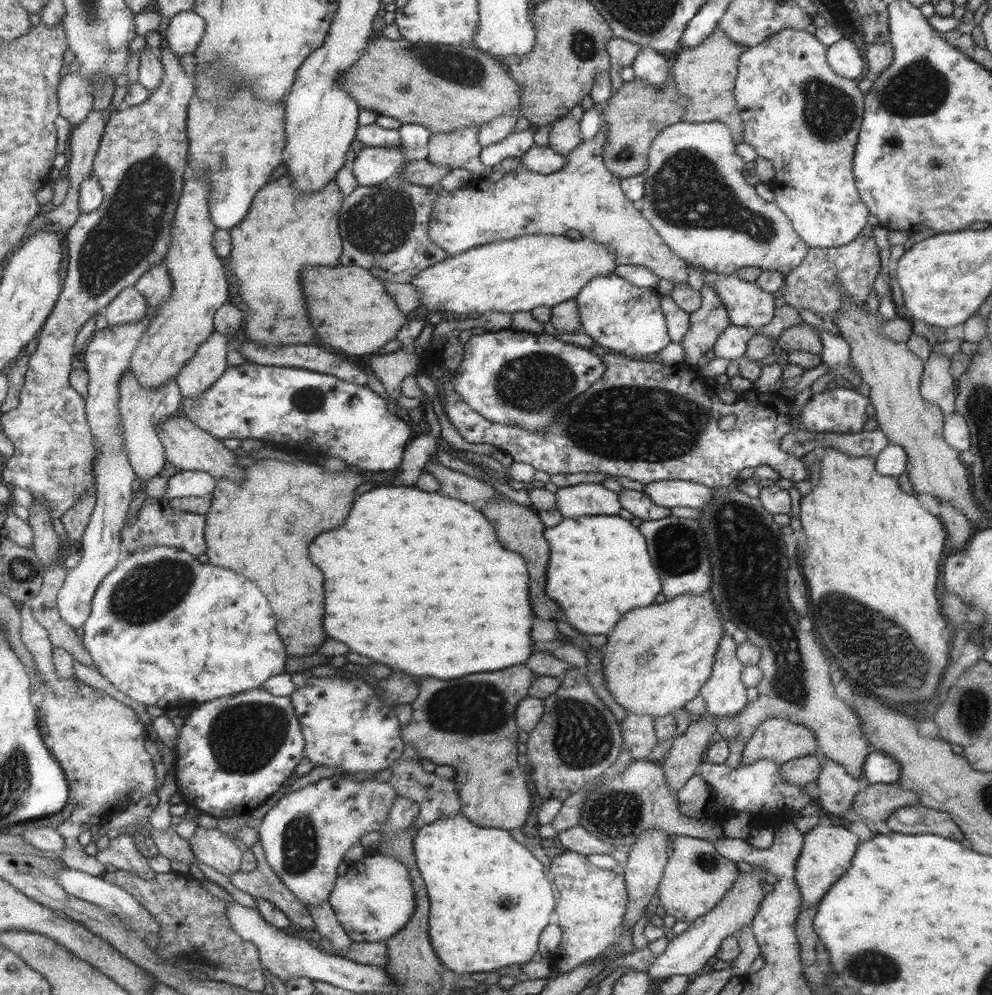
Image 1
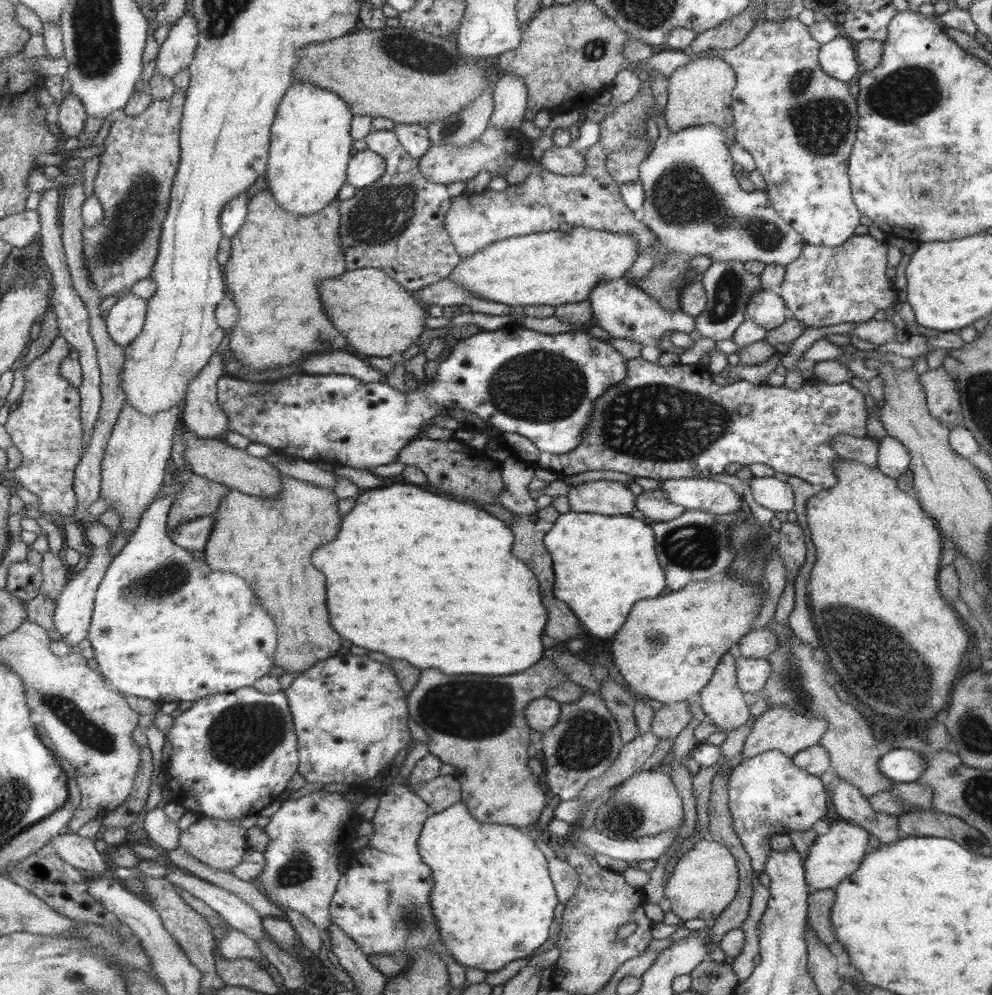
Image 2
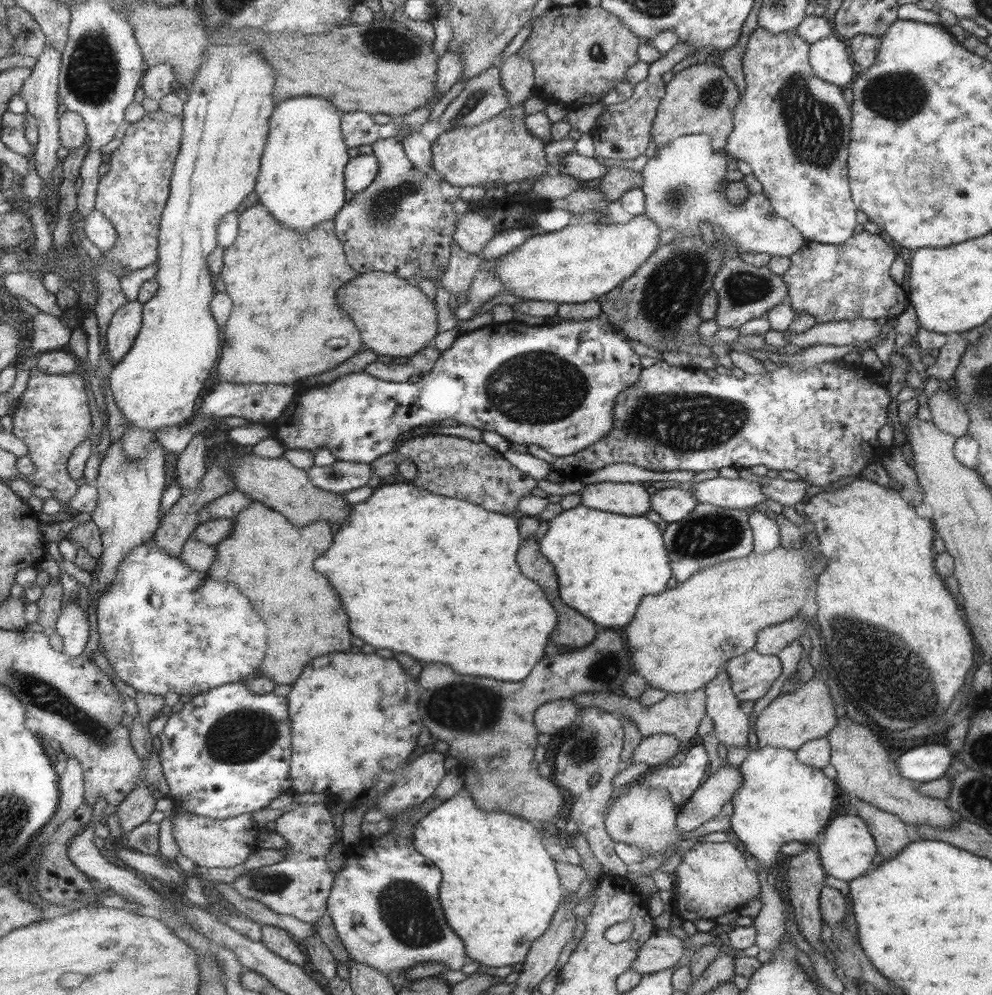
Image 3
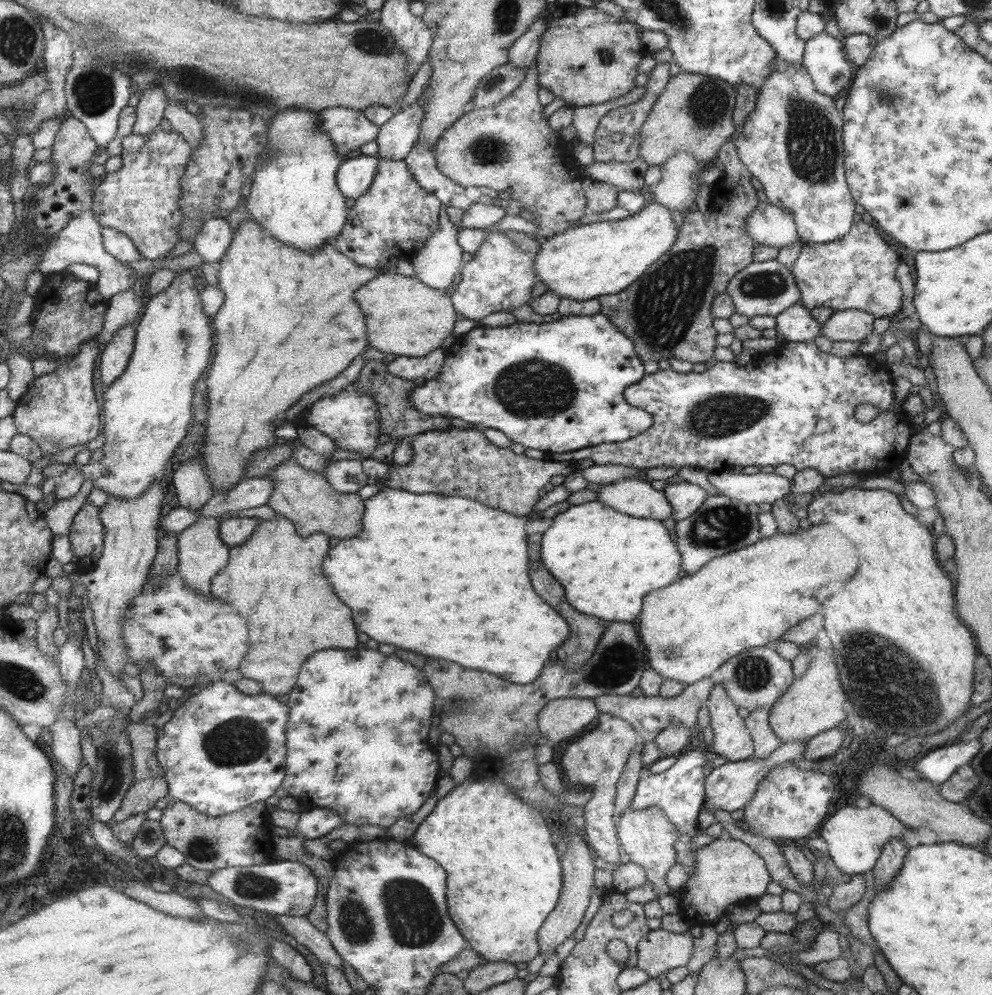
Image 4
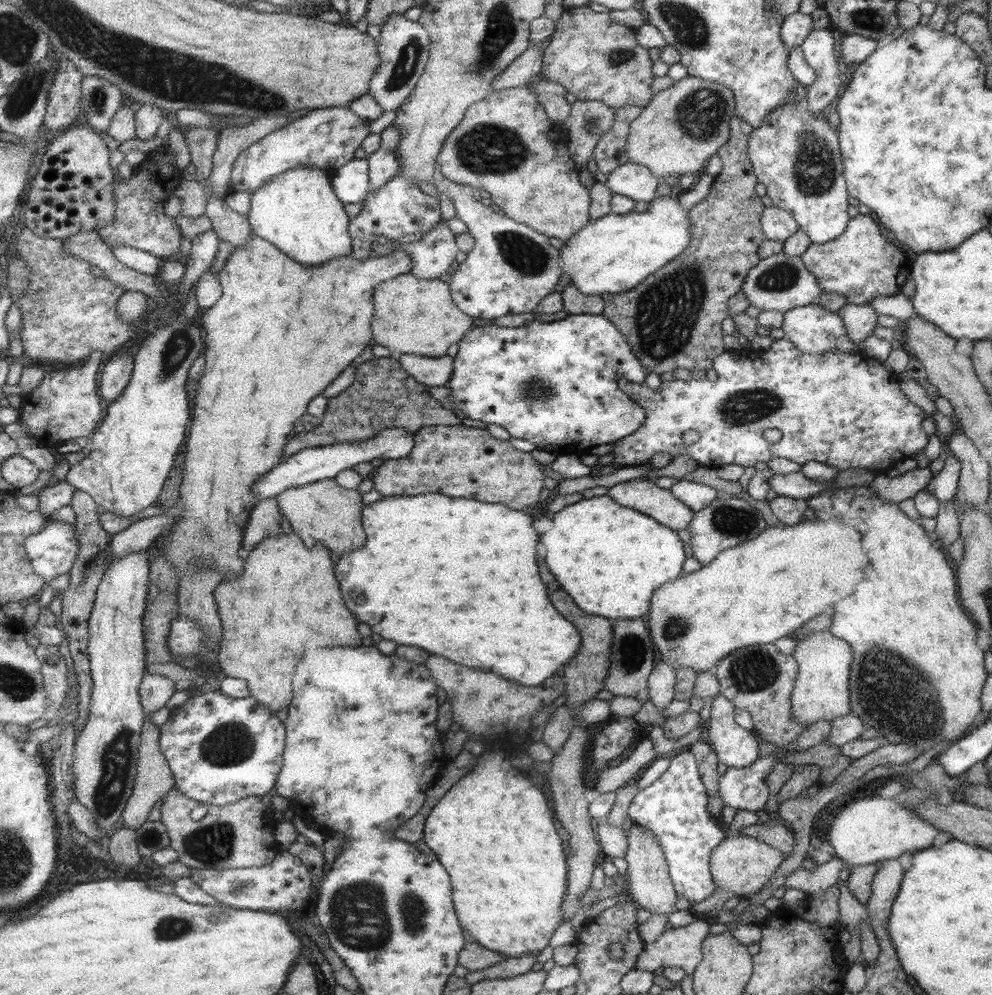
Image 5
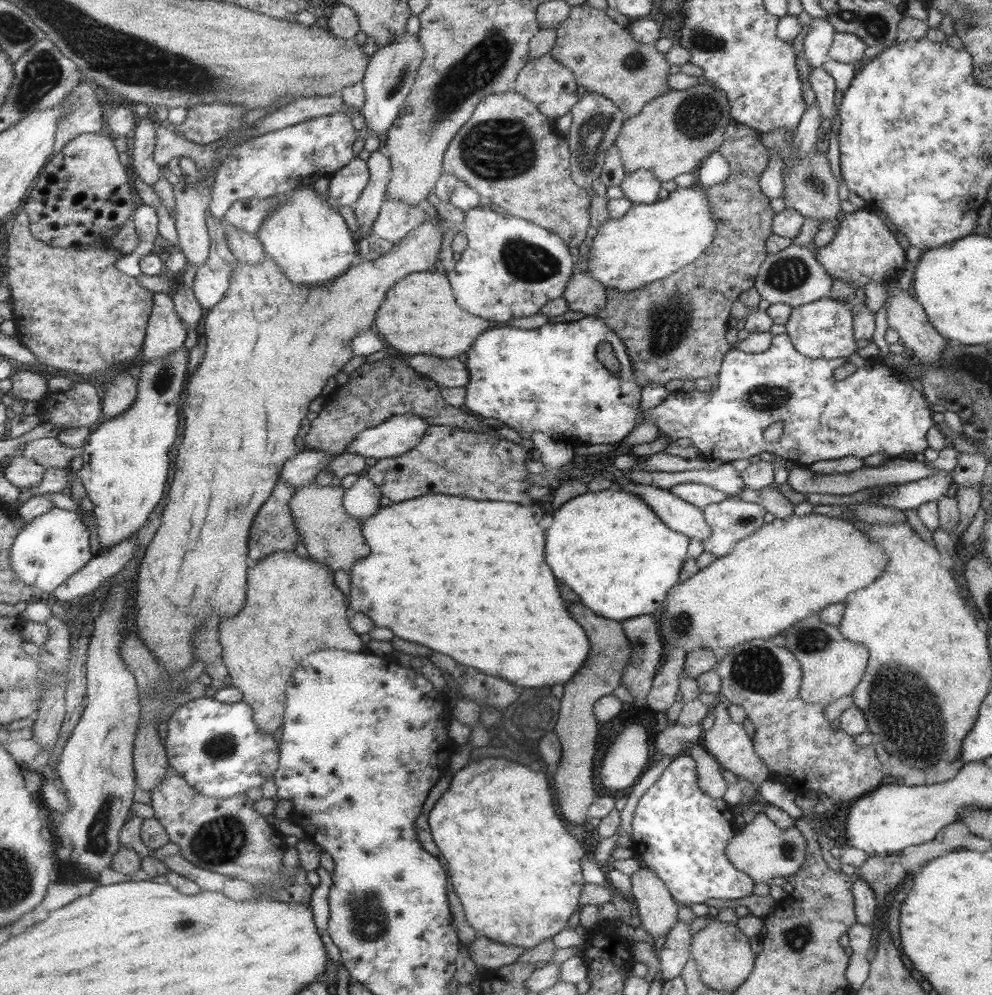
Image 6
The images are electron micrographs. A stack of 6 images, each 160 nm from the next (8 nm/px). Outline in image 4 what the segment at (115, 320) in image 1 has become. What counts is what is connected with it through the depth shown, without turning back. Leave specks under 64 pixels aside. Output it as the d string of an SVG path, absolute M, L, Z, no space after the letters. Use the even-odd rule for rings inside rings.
M135 324L123 326L113 340L103 346L100 377L103 384L108 387L125 372L135 350L137 332L138 326Z

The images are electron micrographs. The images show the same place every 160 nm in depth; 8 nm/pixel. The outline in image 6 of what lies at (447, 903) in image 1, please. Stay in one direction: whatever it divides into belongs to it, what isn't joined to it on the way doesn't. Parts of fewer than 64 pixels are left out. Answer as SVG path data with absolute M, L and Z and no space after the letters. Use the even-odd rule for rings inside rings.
M479 757L470 758L468 761L463 761L459 764L459 772L452 775L451 786L445 791L443 798L437 800L437 804L431 808L427 822L429 822L429 832L431 838L435 842L435 846L439 848L439 854L443 856L447 870L451 874L451 886L455 896L459 898L459 902L463 908L463 914L467 924L474 928L478 936L487 937L493 942L497 942L505 946L523 947L523 949L531 949L533 946L540 945L541 941L549 940L557 932L567 928L567 920L578 905L579 893L584 885L579 859L583 858L582 844L578 840L573 840L565 828L561 826L559 818L555 816L553 810L553 800L551 800L551 792L549 792L549 784L547 778L540 766L525 766L521 765L510 758L500 759L499 757Z

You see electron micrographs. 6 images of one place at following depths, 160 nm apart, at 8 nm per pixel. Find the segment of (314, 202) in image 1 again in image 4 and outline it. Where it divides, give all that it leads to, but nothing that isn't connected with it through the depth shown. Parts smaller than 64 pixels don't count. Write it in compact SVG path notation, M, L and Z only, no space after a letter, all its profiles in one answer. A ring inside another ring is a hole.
M249 219L239 225L232 246L220 262L218 284L227 292L227 302L225 308L212 319L217 338L217 358L213 358L213 368L207 371L211 403L206 441L203 444L203 466L208 471L215 495L226 495L245 478L248 458L257 449L275 444L278 414L284 413L307 390L337 376L365 350L367 340L363 316L355 306L355 300L351 300L351 292L355 292L355 288L369 282L381 271L357 266L340 254L333 242L324 243L321 248L309 252L295 250L285 246L259 222Z

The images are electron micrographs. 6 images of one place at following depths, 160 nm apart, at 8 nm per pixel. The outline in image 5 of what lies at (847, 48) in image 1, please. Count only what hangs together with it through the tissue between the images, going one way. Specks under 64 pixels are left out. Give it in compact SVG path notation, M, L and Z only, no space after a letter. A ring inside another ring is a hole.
M813 29L800 44L806 63L814 70L815 80L807 86L808 110L817 115L844 87L847 75L840 75L838 59L833 56L833 37L824 29Z

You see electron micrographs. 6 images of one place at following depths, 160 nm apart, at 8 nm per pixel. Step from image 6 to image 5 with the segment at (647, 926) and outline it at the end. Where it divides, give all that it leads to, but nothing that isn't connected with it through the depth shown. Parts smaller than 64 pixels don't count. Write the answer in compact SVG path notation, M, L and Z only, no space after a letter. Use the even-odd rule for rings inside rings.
M632 822L627 830L626 843L628 847L624 860L627 864L625 874L628 878L629 900L649 912L669 915L669 912L675 909L673 904L676 900L676 889L670 878L668 862L658 840L647 827Z

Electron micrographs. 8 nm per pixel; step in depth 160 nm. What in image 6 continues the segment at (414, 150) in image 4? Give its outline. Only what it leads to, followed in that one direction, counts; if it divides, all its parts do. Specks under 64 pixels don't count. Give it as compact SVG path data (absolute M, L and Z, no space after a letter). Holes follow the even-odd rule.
M477 206L464 212L461 232L468 238L466 250L460 253L460 260L446 275L451 284L457 306L471 315L477 314L478 318L485 321L509 322L513 318L532 316L543 308L546 302L561 296L569 277L575 258L569 255L569 246L565 245L559 235L528 222L527 219L516 218L515 215L492 212Z

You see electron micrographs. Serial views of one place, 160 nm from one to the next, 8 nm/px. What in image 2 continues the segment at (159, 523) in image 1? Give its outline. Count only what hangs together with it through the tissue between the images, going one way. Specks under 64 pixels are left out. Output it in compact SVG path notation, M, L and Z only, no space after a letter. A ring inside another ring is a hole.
M214 515L196 518L169 530L170 537L188 551L205 551L215 524Z

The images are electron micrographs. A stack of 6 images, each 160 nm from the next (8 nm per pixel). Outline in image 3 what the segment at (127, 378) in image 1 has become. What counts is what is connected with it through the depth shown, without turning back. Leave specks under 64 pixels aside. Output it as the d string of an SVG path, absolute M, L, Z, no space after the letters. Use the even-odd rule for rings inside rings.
M121 438L113 441L104 454L104 459L100 466L97 479L94 484L98 488L98 505L95 512L91 512L91 518L100 528L102 541L104 542L104 551L101 562L101 571L98 579L97 595L100 596L112 585L116 577L119 565L122 564L125 557L138 546L154 538L156 530L161 524L162 514L160 511L162 498L168 489L165 480L167 480L167 468L165 468L165 447L160 441L153 441L146 448L144 457L137 457L131 460L124 451Z

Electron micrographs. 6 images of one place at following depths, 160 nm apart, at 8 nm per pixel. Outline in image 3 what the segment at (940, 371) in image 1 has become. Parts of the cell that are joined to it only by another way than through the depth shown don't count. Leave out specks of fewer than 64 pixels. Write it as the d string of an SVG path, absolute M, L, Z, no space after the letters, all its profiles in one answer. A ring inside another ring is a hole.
M936 390L928 398L931 421L939 430L959 438L966 434L970 421L963 401L956 398L949 390Z

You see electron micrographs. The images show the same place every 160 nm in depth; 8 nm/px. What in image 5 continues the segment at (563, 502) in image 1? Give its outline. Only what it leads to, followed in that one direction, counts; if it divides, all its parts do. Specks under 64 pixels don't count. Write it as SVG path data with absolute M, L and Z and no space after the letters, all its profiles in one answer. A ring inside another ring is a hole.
M639 478L620 482L610 486L606 495L613 502L640 511L673 530L686 529L692 520L693 512L672 491L658 487L653 480Z

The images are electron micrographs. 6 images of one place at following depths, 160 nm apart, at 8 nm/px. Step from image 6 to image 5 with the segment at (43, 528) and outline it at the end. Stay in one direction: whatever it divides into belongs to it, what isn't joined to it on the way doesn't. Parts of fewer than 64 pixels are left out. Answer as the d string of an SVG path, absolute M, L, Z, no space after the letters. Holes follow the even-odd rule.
M49 518L47 528L43 532L34 534L26 540L26 549L32 558L37 574L43 575L48 582L62 574L69 573L79 552L76 525Z

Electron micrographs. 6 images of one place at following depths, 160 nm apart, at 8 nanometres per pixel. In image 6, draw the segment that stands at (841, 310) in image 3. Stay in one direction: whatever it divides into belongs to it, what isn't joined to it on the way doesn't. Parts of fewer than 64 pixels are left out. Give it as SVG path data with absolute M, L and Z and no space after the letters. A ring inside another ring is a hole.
M869 208L852 209L841 218L836 237L829 245L815 250L815 261L834 280L849 283L854 289L863 288L869 282L883 284L898 277L903 270L905 252L895 242L893 234L883 226L883 222L873 216Z

